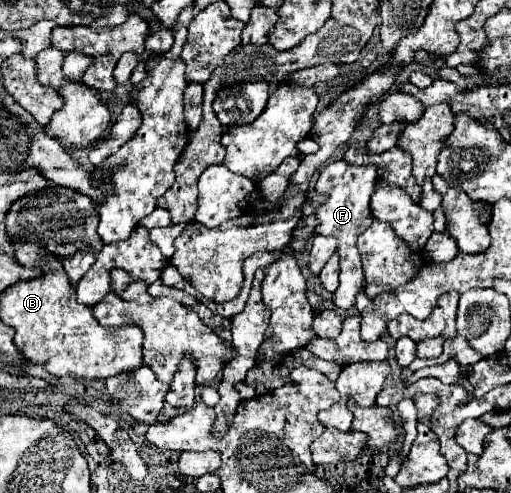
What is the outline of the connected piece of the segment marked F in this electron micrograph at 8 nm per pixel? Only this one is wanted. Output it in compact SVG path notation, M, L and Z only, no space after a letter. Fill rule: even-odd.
M337 160L327 164L315 182L315 190L325 196L325 202L317 206L315 218L317 218L317 228L315 234L323 236L333 236L337 238L337 254L341 256L341 284L333 294L333 302L341 310L349 310L355 304L357 292L365 284L363 276L363 266L361 266L361 256L355 246L357 236L369 228L373 222L373 216L369 212L369 198L377 182L377 166L355 166L347 164L345 160Z

